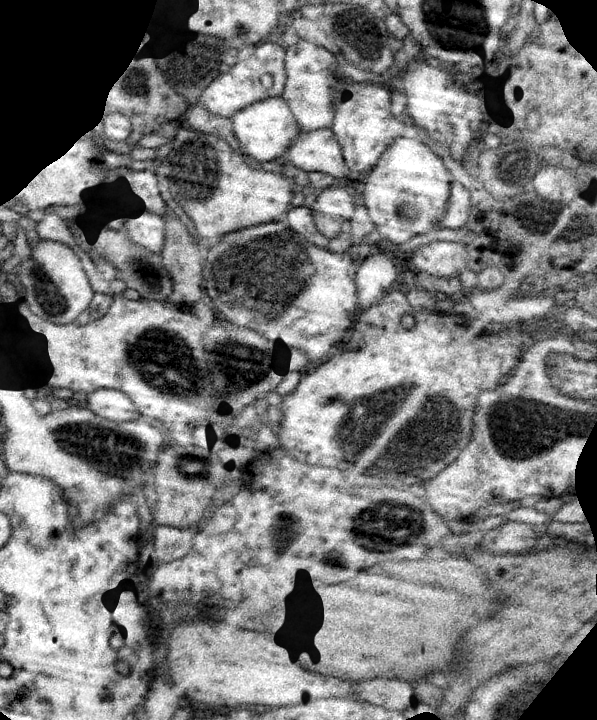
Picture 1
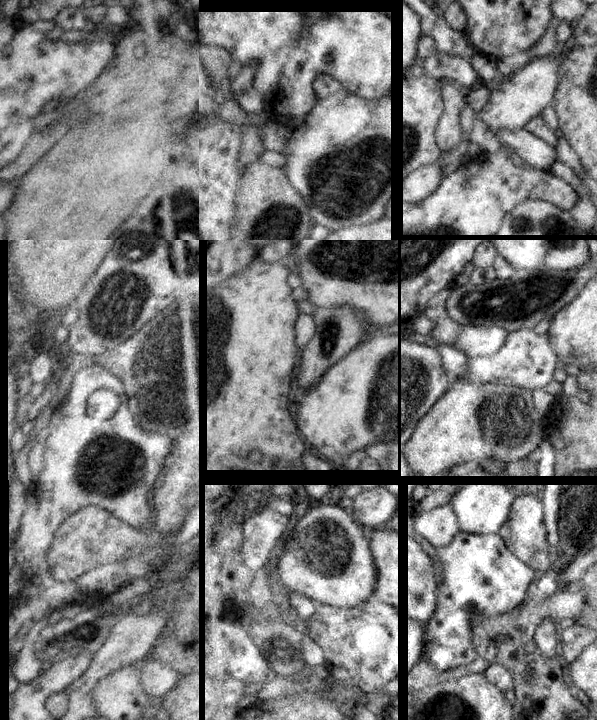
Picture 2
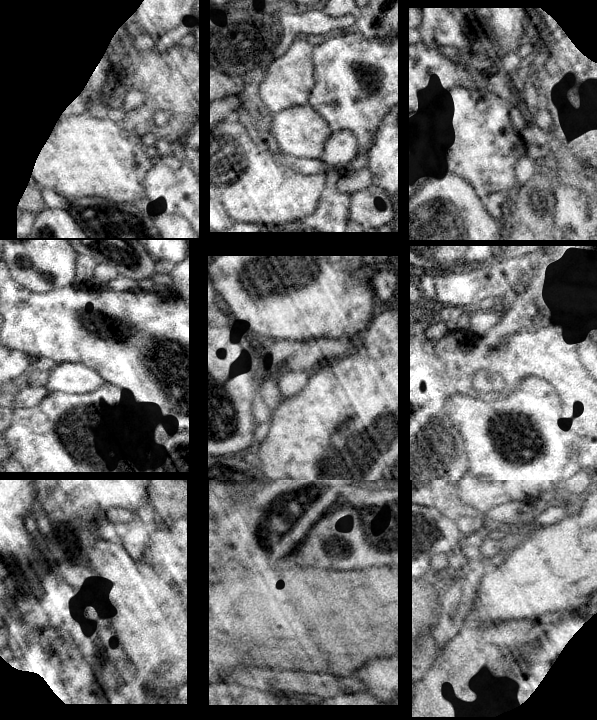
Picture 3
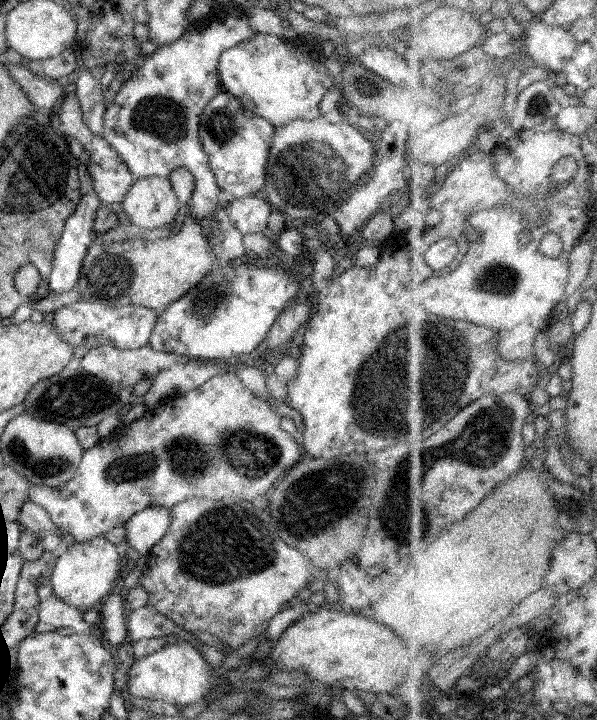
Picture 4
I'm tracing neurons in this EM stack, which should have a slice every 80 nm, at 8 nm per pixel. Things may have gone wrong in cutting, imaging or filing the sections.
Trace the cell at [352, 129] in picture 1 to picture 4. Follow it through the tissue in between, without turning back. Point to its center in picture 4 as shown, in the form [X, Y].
[236, 142]

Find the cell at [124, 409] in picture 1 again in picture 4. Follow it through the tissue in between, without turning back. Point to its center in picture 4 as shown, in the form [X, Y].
[143, 530]

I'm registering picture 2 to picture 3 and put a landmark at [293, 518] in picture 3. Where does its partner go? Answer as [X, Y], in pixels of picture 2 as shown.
[180, 231]

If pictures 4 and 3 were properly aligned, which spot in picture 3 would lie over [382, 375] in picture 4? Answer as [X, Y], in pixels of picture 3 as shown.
[359, 442]

